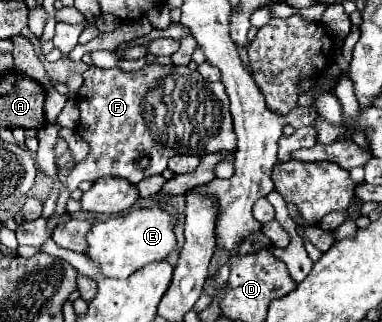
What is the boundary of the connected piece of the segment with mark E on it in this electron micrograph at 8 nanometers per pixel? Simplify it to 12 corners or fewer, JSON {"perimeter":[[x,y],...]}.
{"perimeter":[[159,206],[93,224],[87,256],[127,278],[169,258],[173,216]]}

